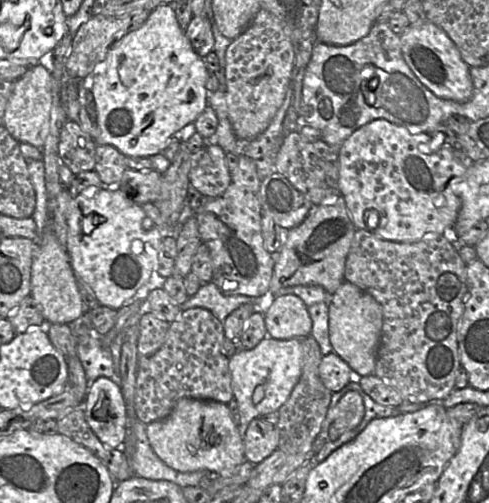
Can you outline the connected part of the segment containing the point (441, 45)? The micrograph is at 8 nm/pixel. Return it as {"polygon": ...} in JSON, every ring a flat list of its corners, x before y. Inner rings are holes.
{"polygon":[[430,21,409,25,400,35,400,42,405,62,418,80,434,95,457,102,466,102,472,97,470,66,464,62,454,42,441,28]]}

